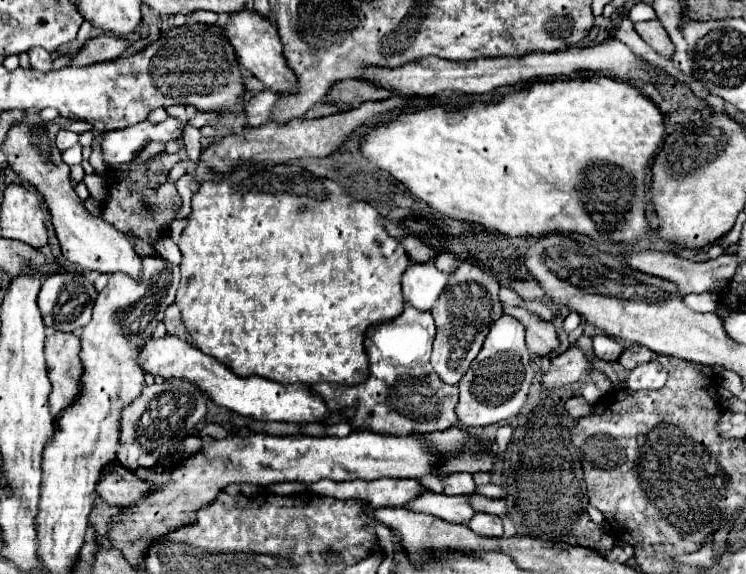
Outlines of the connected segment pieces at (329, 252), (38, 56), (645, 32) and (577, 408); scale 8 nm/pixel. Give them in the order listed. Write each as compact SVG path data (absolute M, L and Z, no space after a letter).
M237 170L231 176L219 182L203 182L199 192L193 194L191 200L191 214L189 222L181 234L179 250L183 254L181 262L181 284L177 290L177 306L181 308L183 322L189 334L195 340L195 346L223 362L231 372L237 376L261 376L279 384L317 384L317 382L333 382L343 386L353 386L369 376L367 356L363 350L363 336L365 330L373 324L391 320L403 312L403 296L401 296L401 276L409 266L409 258L401 242L391 238L381 224L379 212L361 200L353 200L339 184L327 178L317 178L309 172L304 177L298 175L289 180L293 190L251 190L251 172Z
M31 48L29 50L29 62L39 72L49 72L51 66L53 66L51 54L47 50L43 50L43 48Z
M647 20L647 22L639 22L635 24L635 32L661 56L671 58L673 54L673 44L665 32L665 28L661 26L659 20Z
M573 396L573 398L569 398L567 404L565 404L565 408L567 408L569 416L573 416L573 418L583 418L583 416L593 414L591 404L587 404L587 400L585 400L583 396Z

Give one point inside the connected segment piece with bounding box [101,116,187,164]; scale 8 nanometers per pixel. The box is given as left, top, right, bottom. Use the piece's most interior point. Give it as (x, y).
(120, 146)

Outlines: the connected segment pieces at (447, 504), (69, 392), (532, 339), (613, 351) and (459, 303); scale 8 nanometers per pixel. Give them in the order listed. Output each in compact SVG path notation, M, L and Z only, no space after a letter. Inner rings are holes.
M425 492L421 500L413 500L413 504L407 504L407 508L415 512L427 512L457 524L467 524L475 512L469 504L469 496L447 496L433 492Z
M49 332L45 338L45 360L51 380L49 406L53 416L57 416L57 412L61 412L61 408L77 394L77 380L81 374L77 352L79 338L75 334Z
M503 306L503 312L517 318L525 328L525 344L531 352L531 356L543 356L549 354L559 346L555 326L551 322L541 320L537 314L521 308L521 306Z
M593 336L593 350L597 358L605 362L615 362L617 356L621 356L623 346L611 336Z
M463 262L449 276L449 284L445 292L441 294L437 308L433 308L431 312L435 318L435 326L437 326L431 364L443 382L453 384L453 386L459 384L459 380L469 370L469 364L479 354L481 344L485 340L485 332L489 332L489 324L503 314L497 288L499 284L491 274L487 274L485 270L469 262Z

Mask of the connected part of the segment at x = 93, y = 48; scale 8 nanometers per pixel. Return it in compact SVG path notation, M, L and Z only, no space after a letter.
M101 34L91 38L89 44L83 46L79 56L73 60L73 66L87 66L87 64L119 58L127 48L129 48L129 38Z

